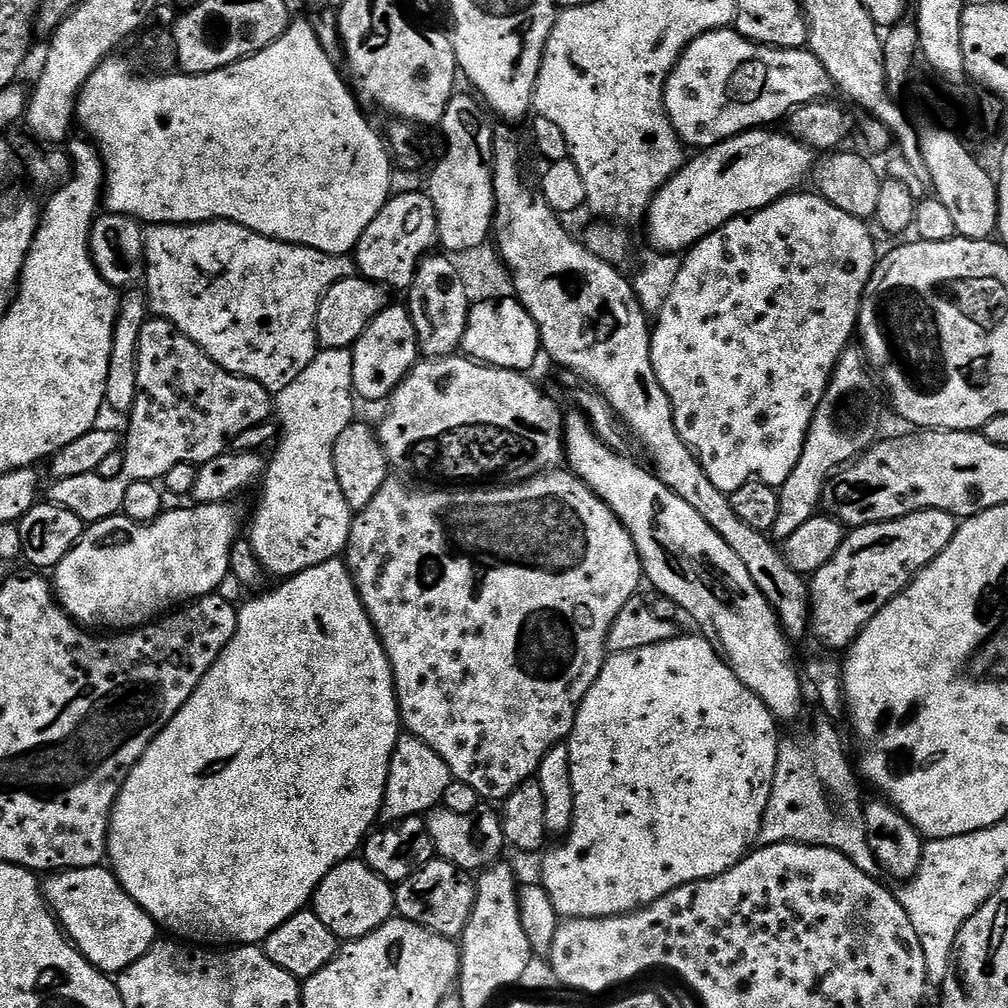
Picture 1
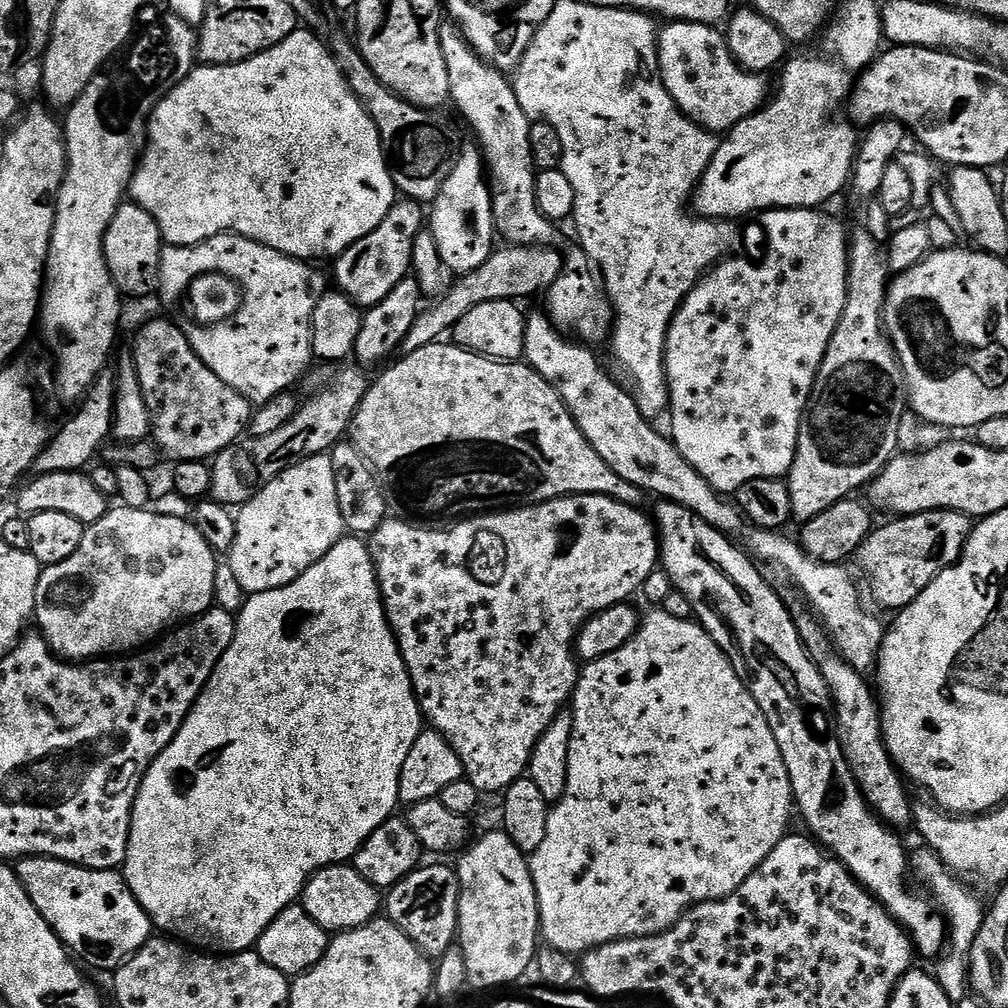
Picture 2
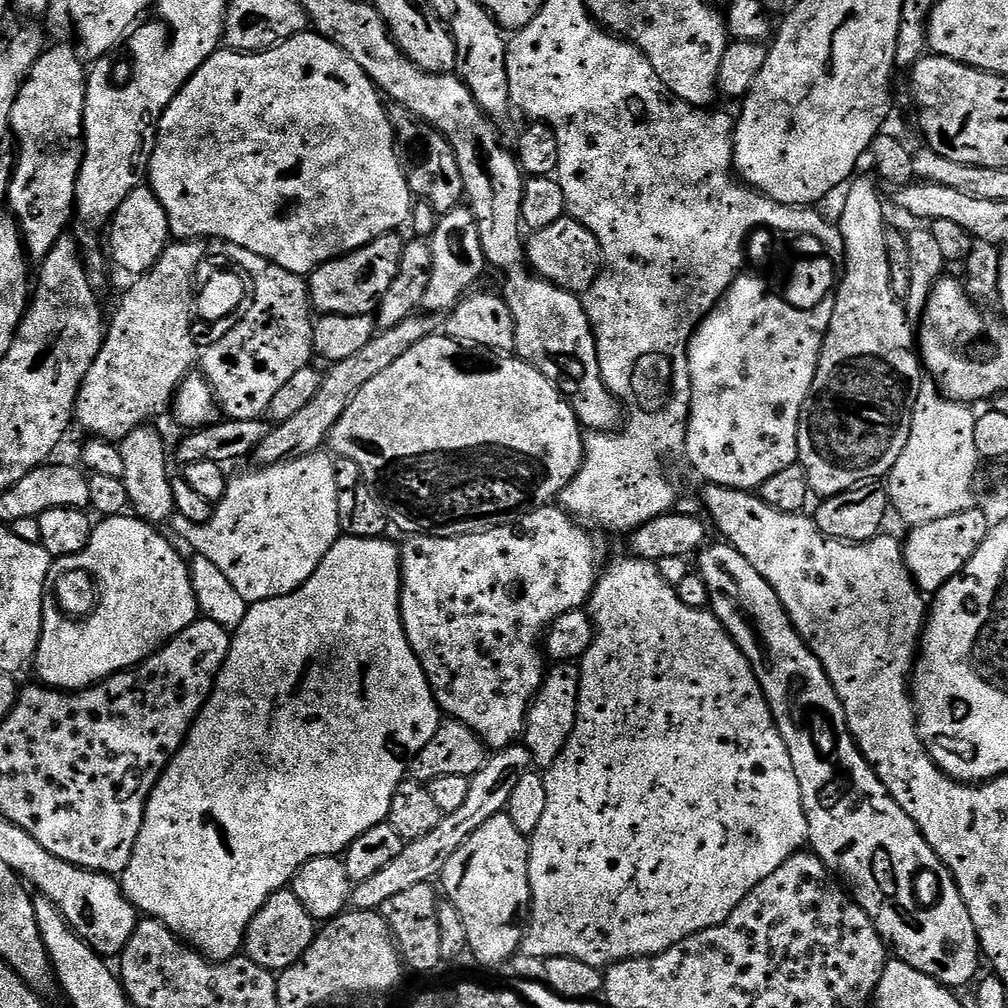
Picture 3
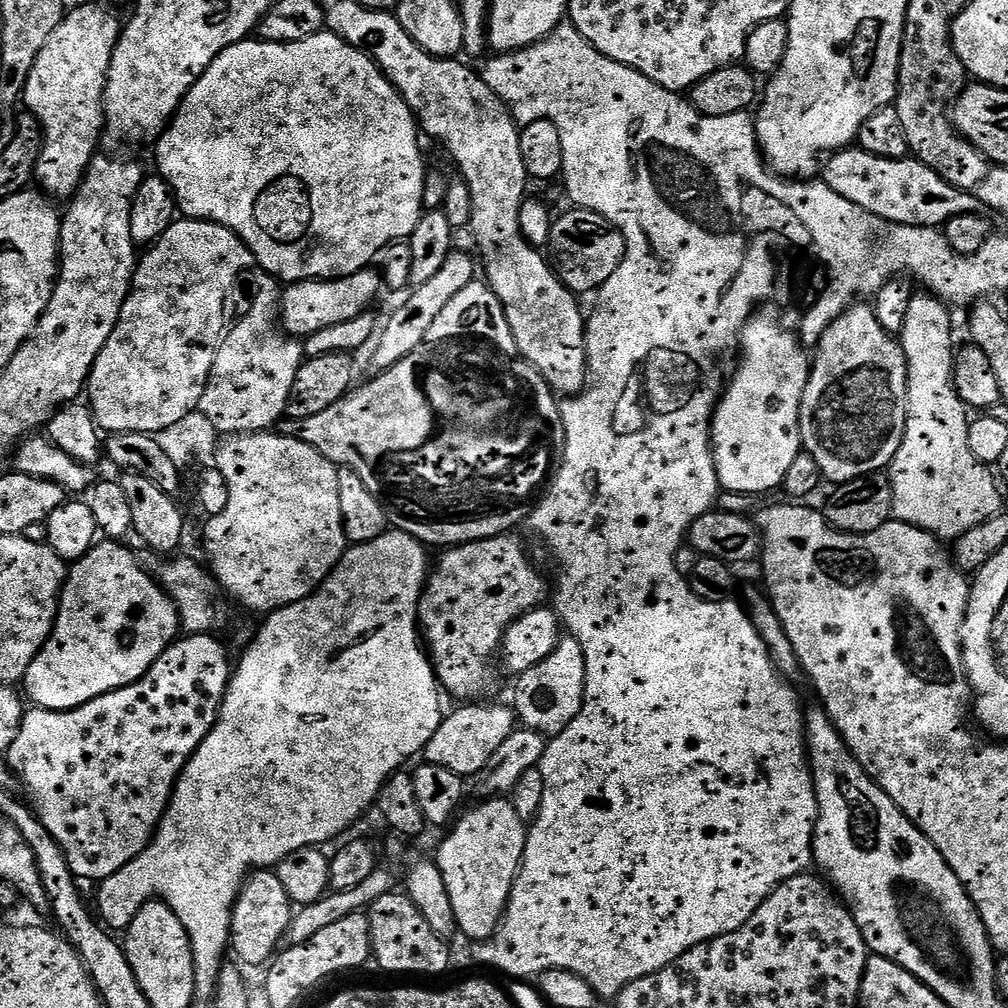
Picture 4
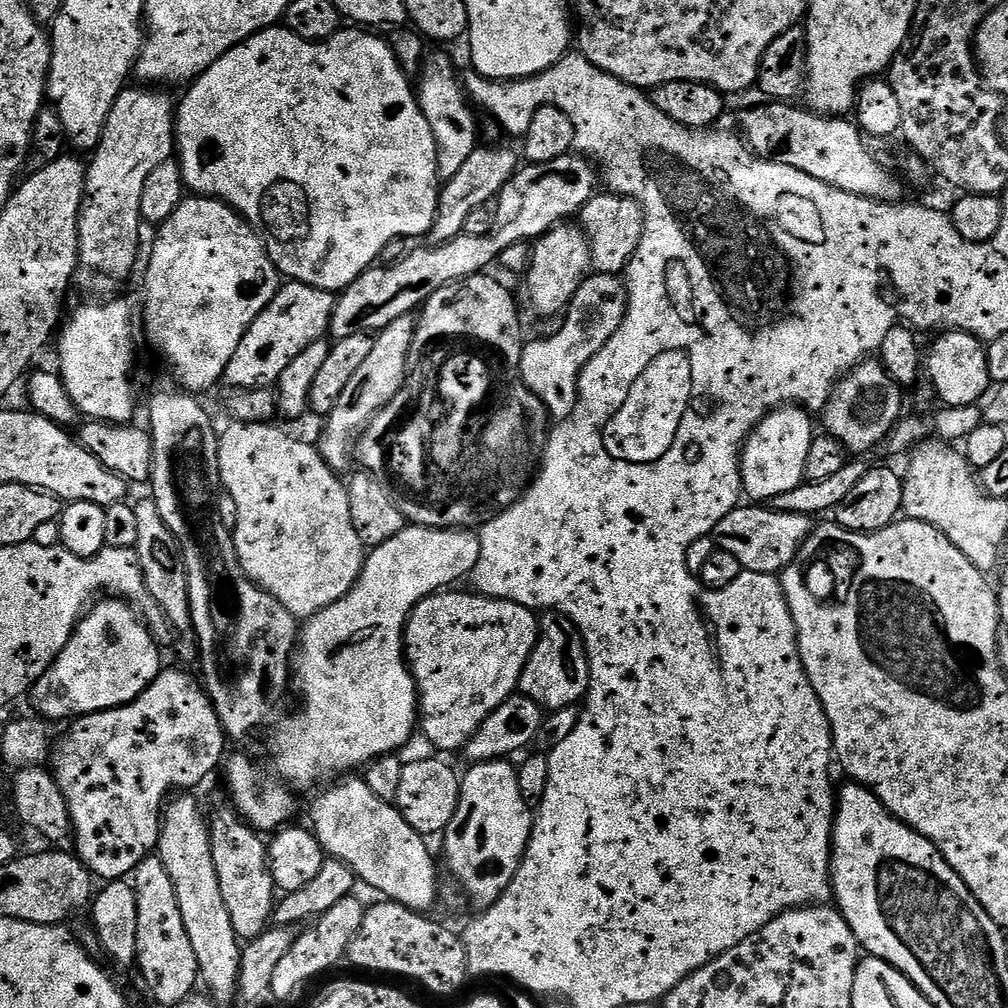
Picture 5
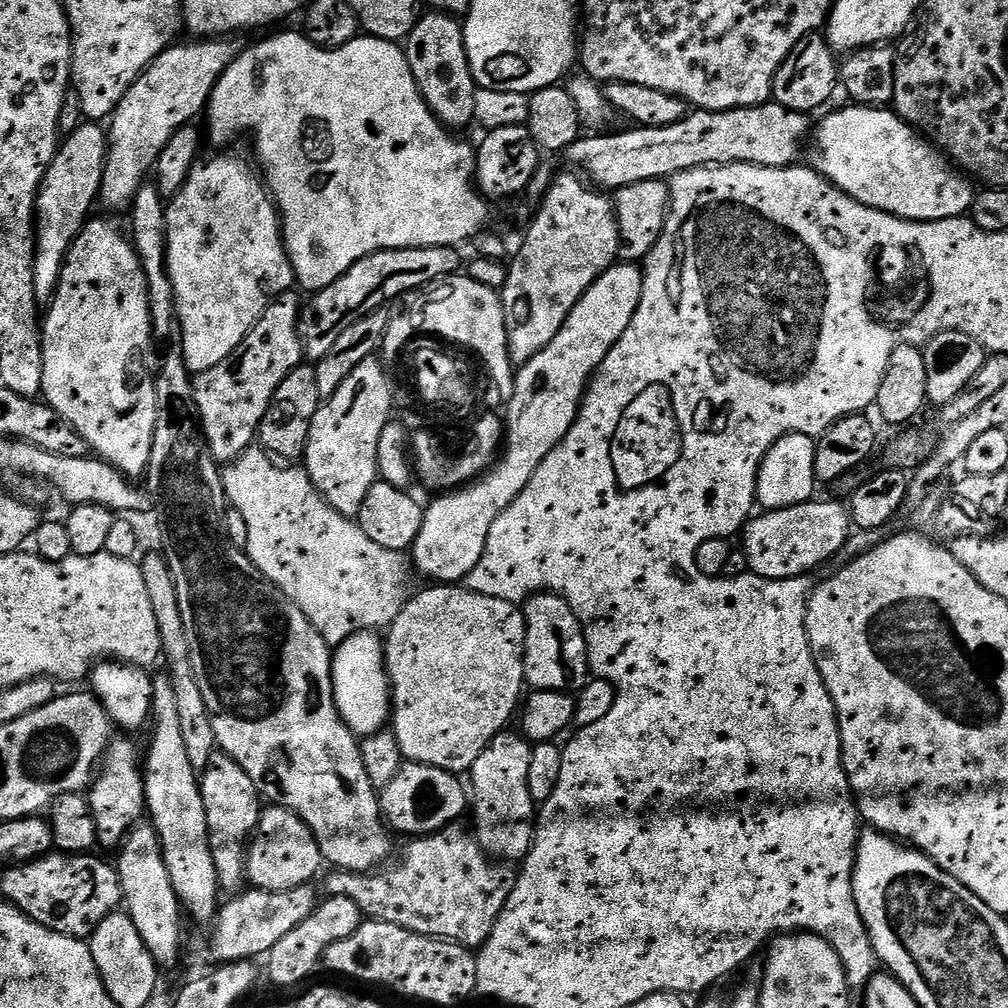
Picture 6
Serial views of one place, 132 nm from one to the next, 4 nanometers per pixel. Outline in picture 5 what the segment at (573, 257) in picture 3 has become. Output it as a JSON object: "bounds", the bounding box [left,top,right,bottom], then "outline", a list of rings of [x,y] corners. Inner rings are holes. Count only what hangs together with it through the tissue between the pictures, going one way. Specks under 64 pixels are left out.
{"bounds":[578,190,644,276],"outline":[[[607,190],[594,194],[578,213],[578,227],[588,239],[592,268],[606,276],[616,276],[627,269],[632,255],[638,250],[644,233],[644,211],[634,198],[617,196]]]}

